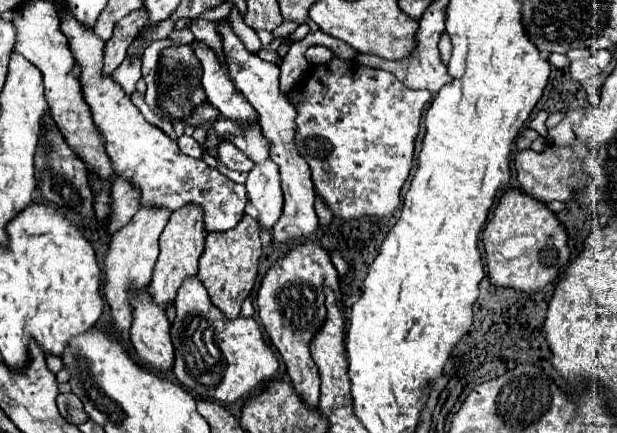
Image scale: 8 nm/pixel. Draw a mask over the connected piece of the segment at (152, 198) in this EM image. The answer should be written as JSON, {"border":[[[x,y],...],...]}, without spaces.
{"border":[[[73,16],[61,20],[63,34],[69,40],[69,48],[75,60],[83,66],[81,86],[85,102],[91,108],[93,124],[105,142],[105,152],[111,160],[115,176],[127,180],[139,192],[141,208],[167,208],[171,212],[181,210],[187,204],[197,204],[203,208],[205,232],[225,232],[235,228],[245,214],[247,194],[243,184],[231,182],[217,168],[207,166],[203,160],[183,154],[175,140],[171,140],[163,130],[151,126],[131,98],[111,80],[101,76],[103,46],[91,30],[83,28]]]}

